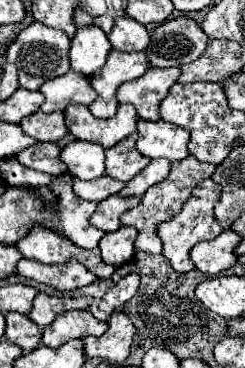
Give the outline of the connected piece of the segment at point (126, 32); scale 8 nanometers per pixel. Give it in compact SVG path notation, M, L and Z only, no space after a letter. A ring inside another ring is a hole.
M124 17L124 19L118 19L118 23L114 23L108 39L116 51L132 53L132 51L144 51L150 41L150 35L142 23L130 17Z

